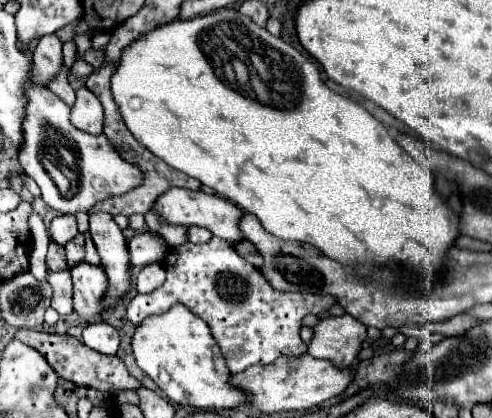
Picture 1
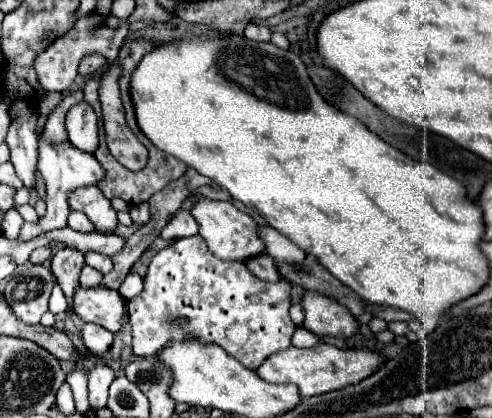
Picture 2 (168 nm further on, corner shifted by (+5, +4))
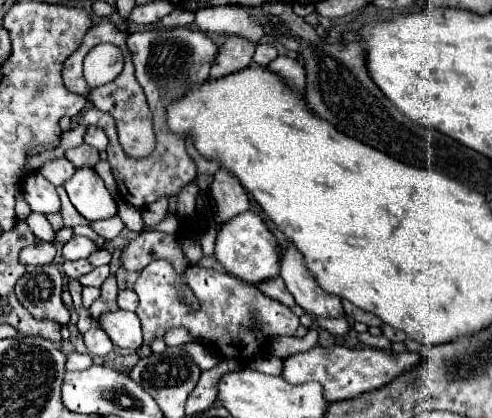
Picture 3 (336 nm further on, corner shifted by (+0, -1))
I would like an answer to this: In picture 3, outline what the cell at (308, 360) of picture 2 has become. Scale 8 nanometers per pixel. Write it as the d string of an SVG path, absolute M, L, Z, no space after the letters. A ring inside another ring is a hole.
M341 345L333 347L315 347L307 353L297 353L283 359L281 377L293 385L305 381L317 381L323 385L323 397L331 401L357 397L369 389L377 389L389 383L393 377L401 375L405 369L411 369L417 361L421 361L419 353L385 353L381 349L347 349Z

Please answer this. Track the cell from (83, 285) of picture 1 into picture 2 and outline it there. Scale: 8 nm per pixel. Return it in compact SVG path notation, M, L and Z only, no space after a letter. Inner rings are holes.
M78 286L76 294L74 294L74 314L78 318L82 318L84 322L94 322L94 324L104 326L106 330L118 334L122 330L122 318L126 314L126 304L116 290L110 290L110 288L104 288L104 286L96 286L96 288L86 290L86 288Z

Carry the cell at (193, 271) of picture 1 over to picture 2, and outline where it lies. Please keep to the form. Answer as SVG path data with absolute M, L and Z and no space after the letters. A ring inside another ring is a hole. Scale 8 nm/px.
M198 234L190 238L180 238L152 258L144 276L144 290L132 300L128 300L128 318L134 336L132 352L142 358L152 358L166 342L194 338L200 344L216 344L224 348L246 368L256 370L270 354L290 346L296 324L290 320L288 310L290 284L286 280L262 282L252 276L244 262L216 260L216 256L212 256L212 252ZM178 318L182 318L184 324L178 324Z

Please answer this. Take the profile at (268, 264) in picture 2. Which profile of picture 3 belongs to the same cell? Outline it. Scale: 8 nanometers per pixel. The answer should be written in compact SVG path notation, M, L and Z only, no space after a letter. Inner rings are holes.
M277 275L277 277L273 277L273 279L267 279L267 281L261 281L257 287L259 287L265 295L269 295L269 297L281 301L281 303L287 305L287 307L293 307L293 305L295 305L293 295L287 291L287 287L285 287L281 275Z

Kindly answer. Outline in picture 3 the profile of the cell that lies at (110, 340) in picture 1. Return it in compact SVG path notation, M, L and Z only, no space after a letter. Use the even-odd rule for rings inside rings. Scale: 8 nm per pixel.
M93 325L87 333L83 333L83 341L85 341L87 353L93 357L107 357L115 347L113 341L107 337L107 333L97 325Z

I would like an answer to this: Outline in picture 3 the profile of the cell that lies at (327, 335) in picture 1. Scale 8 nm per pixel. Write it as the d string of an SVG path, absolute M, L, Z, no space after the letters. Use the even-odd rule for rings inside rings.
M287 247L283 261L281 261L281 277L295 297L297 305L303 307L305 313L311 317L341 317L345 315L341 299L321 289L315 277L309 273L303 255L295 247Z

